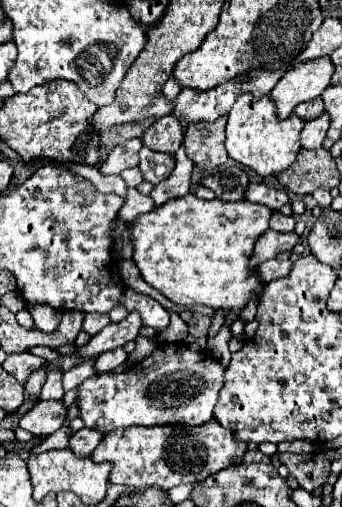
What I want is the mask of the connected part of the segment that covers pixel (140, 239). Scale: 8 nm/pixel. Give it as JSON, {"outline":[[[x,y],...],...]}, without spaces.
{"outline":[[[195,194],[175,198],[129,224],[133,262],[143,280],[175,304],[205,304],[215,310],[245,308],[253,296],[261,294],[259,274],[247,272],[247,264],[257,238],[269,228],[271,214],[269,206],[247,200],[207,202]]]}

